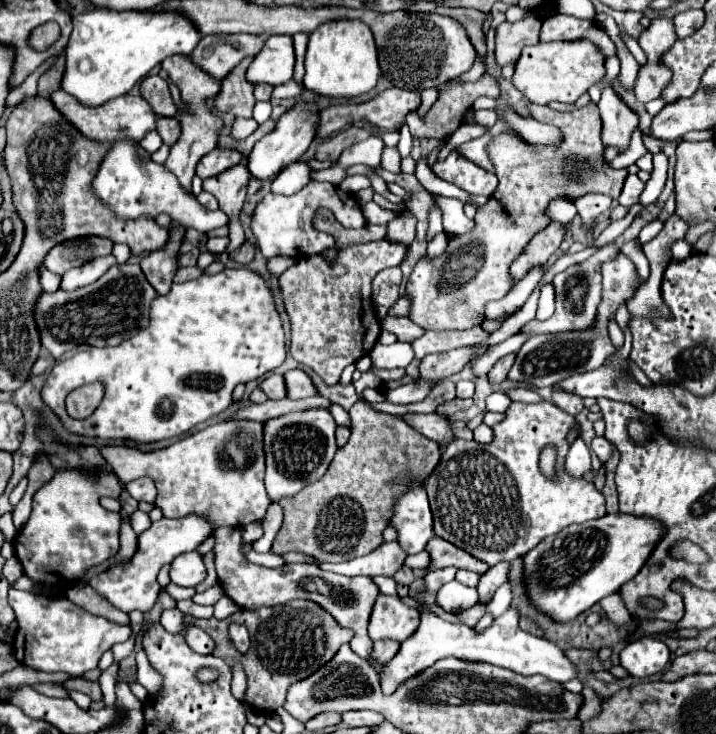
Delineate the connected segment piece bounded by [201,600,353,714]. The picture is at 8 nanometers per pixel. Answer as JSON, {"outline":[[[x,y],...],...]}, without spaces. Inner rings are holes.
{"outline":[[[291,600],[275,608],[263,608],[263,616],[259,610],[239,610],[227,620],[207,618],[201,620],[201,630],[205,630],[217,642],[217,648],[213,652],[215,656],[223,658],[229,666],[233,666],[235,662],[243,664],[249,680],[247,702],[263,714],[283,706],[287,688],[293,682],[299,682],[319,670],[319,666],[325,666],[337,654],[339,646],[347,644],[353,638],[353,630],[339,626],[331,618],[331,614],[327,614],[321,606],[309,600]],[[231,622],[245,624],[249,630],[251,648],[245,656],[235,654],[235,648],[227,638],[227,626]]]}

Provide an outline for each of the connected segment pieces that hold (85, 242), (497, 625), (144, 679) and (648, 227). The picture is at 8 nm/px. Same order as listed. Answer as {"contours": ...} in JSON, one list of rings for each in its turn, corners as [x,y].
{"contours":[[[[101,236],[73,238],[57,244],[55,250],[51,250],[43,260],[43,266],[55,274],[65,274],[69,268],[83,266],[85,262],[91,262],[99,256],[109,256],[111,248],[113,242]]],[[[513,604],[499,618],[495,618],[495,622],[483,634],[477,634],[473,628],[465,624],[451,624],[429,610],[419,610],[419,620],[421,622],[415,634],[411,634],[411,638],[407,638],[407,642],[401,644],[399,654],[385,664],[385,670],[381,674],[383,694],[393,694],[401,682],[405,682],[413,674],[425,670],[427,666],[433,666],[437,660],[447,656],[475,660],[475,662],[489,662],[501,668],[509,668],[523,676],[541,674],[555,682],[567,682],[571,678],[577,678],[577,668],[553,642],[545,638],[537,638],[529,632],[523,632],[517,626],[517,608]]],[[[137,652],[137,674],[139,674],[139,684],[147,688],[147,692],[161,690],[163,678],[159,678],[159,672],[153,670],[153,666],[143,660],[143,652]]],[[[651,220],[649,224],[645,224],[645,226],[643,226],[643,230],[641,230],[641,234],[639,234],[641,244],[645,244],[645,242],[653,240],[653,238],[661,232],[661,228],[663,228],[663,222],[659,222],[659,220]]]]}

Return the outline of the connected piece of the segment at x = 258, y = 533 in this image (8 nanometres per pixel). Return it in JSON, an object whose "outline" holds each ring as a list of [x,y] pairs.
{"outline":[[[251,522],[251,526],[243,526],[241,528],[241,536],[243,536],[243,540],[245,542],[255,542],[255,540],[259,540],[261,536],[263,536],[263,526],[261,526],[261,522]]]}

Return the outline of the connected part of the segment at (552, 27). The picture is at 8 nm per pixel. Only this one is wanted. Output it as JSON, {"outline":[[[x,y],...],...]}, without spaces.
{"outline":[[[557,14],[553,18],[543,20],[543,28],[541,28],[541,42],[553,42],[553,40],[579,40],[579,38],[587,38],[591,40],[599,52],[609,58],[615,52],[615,44],[611,42],[611,38],[605,34],[605,30],[593,22],[593,20],[581,20],[575,16],[567,16],[567,14]]]}

